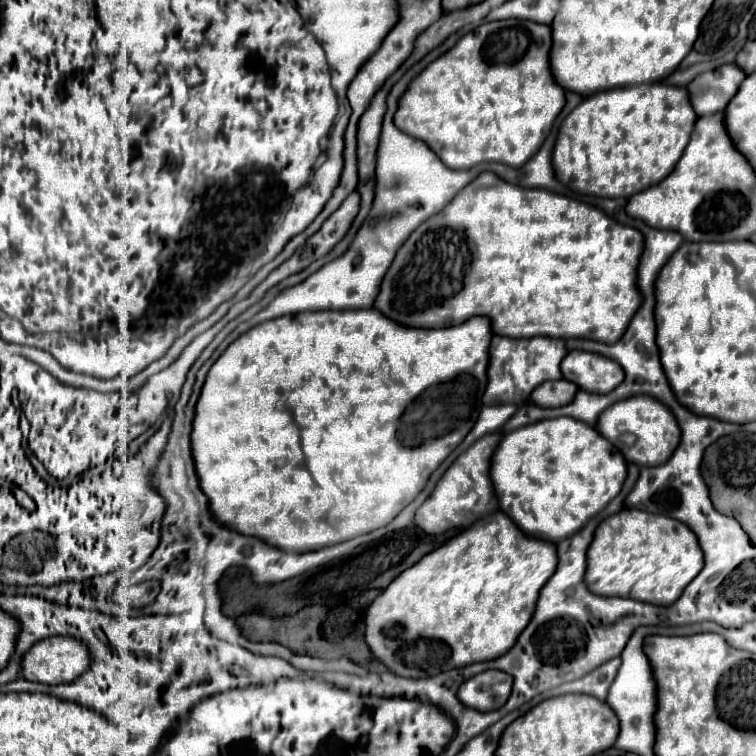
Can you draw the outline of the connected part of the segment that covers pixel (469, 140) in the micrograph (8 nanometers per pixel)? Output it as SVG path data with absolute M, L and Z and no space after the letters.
M504 19L476 27L410 81L398 101L394 125L402 133L424 141L450 169L470 169L486 161L522 167L540 149L564 107L564 89L556 85L548 67L550 45L550 27L534 21Z

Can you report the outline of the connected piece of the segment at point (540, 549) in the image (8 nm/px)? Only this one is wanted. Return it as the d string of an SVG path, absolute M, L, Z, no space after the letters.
M502 511L490 513L402 571L370 603L366 611L364 641L388 671L412 679L432 677L456 667L498 659L512 649L522 629L530 623L538 601L538 589L550 579L556 563L558 555L554 553L554 545L526 537Z

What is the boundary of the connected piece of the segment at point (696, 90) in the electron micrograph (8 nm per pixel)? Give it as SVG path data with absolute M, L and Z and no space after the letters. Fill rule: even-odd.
M728 63L714 71L700 73L694 81L690 81L686 89L696 117L710 117L718 111L724 111L744 77L746 75L742 69L738 69L734 63Z

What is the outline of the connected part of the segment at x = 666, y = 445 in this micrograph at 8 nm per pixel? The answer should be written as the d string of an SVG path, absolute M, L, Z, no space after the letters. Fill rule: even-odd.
M630 397L616 401L598 417L594 429L624 455L626 463L634 463L640 467L666 463L680 441L680 429L674 421L674 415L670 415L670 409L666 411L666 407L652 397Z

